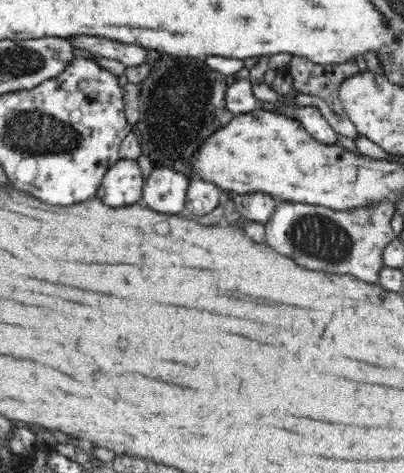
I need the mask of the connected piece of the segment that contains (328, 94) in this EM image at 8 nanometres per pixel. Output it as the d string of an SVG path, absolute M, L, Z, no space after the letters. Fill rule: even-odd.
M293 56L286 72L293 78L293 90L323 99L337 114L343 113L338 92L340 84L359 73L355 59L336 65L318 65L302 56Z

